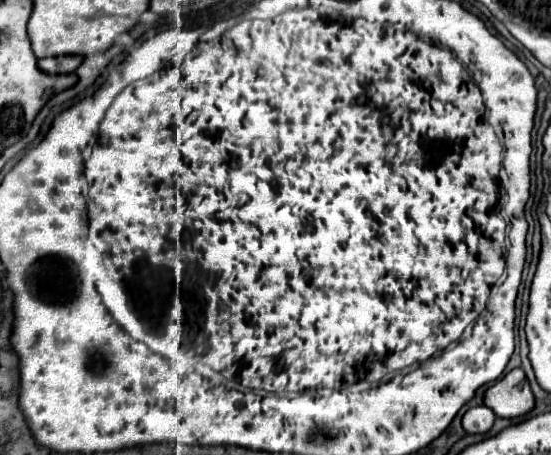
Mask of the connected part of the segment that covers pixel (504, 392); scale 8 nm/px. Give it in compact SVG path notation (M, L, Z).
M523 369L507 373L485 393L485 405L503 419L517 419L535 407L535 395Z

